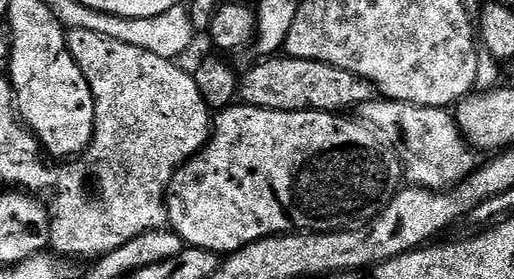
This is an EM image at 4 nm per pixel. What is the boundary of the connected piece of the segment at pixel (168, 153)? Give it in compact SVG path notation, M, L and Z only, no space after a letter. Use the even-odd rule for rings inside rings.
M90 29L68 31L66 40L68 51L92 90L95 129L84 154L71 163L56 166L56 196L50 202L48 241L57 256L91 260L126 245L126 241L134 241L142 233L165 226L170 181L179 167L208 144L214 119L206 101L202 101L202 93L198 93L195 74L187 75L180 67L171 71L169 60L158 57L158 53L146 53L146 49L114 41L114 37L102 37L102 33L90 33Z

